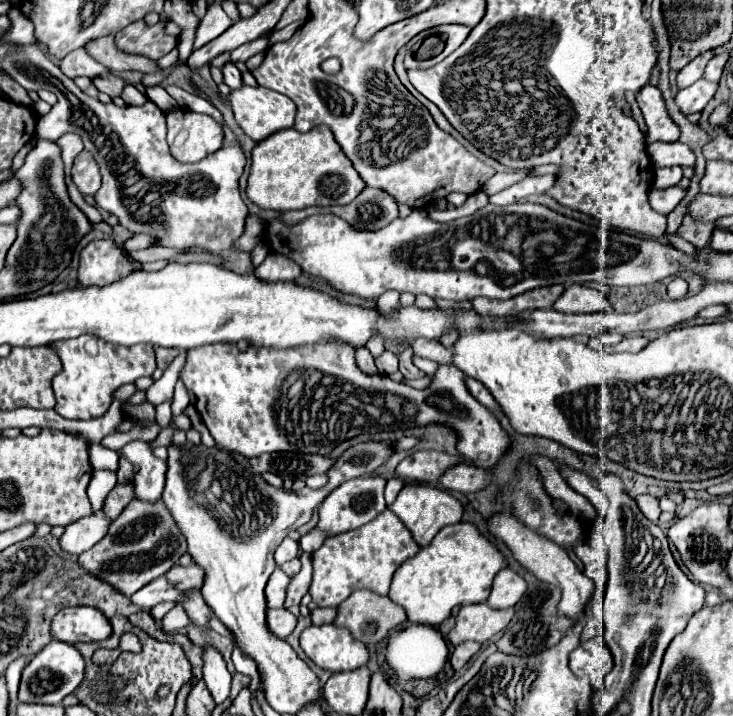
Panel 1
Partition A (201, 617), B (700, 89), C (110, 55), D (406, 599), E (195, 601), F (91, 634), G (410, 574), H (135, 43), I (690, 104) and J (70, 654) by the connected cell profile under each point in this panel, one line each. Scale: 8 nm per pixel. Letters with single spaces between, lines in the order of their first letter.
A E
B I
C
D G
F
H
J

